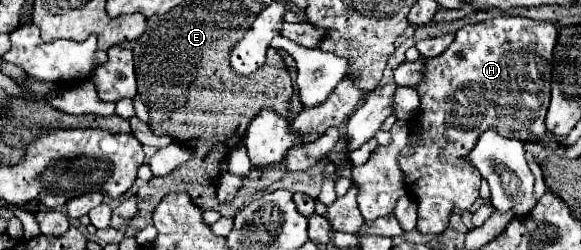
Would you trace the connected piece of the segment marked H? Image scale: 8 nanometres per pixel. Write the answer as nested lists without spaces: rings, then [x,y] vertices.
[[[501,16],[485,20],[479,24],[463,26],[453,44],[435,58],[425,60],[425,80],[415,88],[421,98],[417,124],[423,132],[423,144],[415,150],[413,156],[407,156],[403,150],[399,156],[401,170],[405,172],[407,190],[415,194],[417,202],[417,230],[421,234],[441,234],[449,226],[451,212],[465,212],[479,200],[481,174],[475,168],[465,164],[465,152],[473,148],[477,136],[485,128],[493,128],[503,136],[525,138],[537,132],[545,132],[545,114],[549,106],[549,84],[551,84],[551,62],[553,48],[557,42],[557,24],[539,22],[523,16]]]

